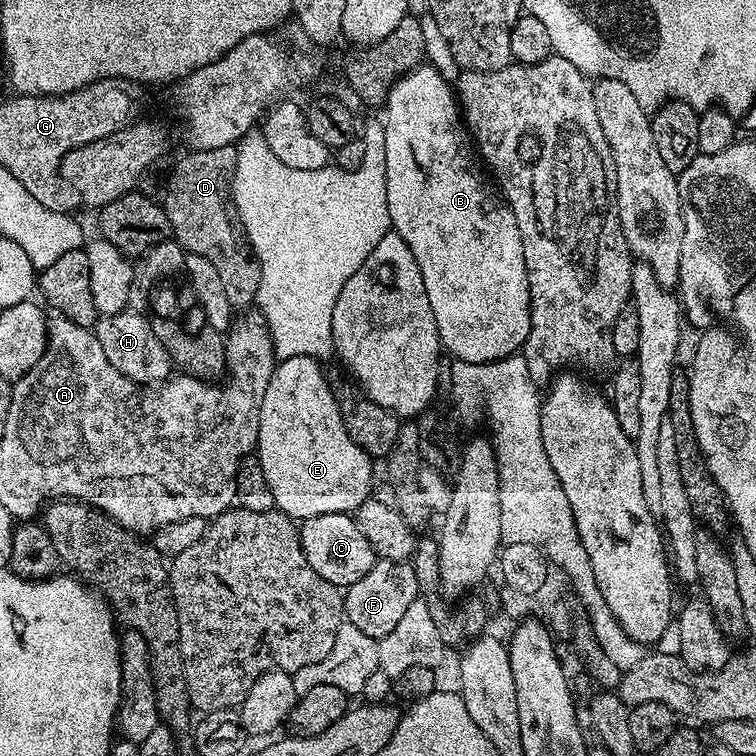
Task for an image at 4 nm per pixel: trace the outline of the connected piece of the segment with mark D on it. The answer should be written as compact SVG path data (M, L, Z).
M236 144L218 146L218 150L188 150L185 153L173 166L168 176L168 189L162 197L172 235L183 246L185 253L214 262L218 274L222 274L222 286L226 286L226 298L230 298L233 309L247 309L256 304L260 289L260 264L246 243L244 229L236 215L236 205L232 203Z

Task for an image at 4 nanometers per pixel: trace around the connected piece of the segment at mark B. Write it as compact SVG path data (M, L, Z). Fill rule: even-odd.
M421 66L407 72L392 84L388 98L383 105L382 123L386 138L386 206L391 227L403 238L406 246L414 254L418 262L418 270L422 270L422 282L426 282L426 294L430 298L430 310L434 310L434 322L438 326L441 345L453 352L456 360L465 360L475 364L489 364L494 360L501 360L507 356L515 356L521 351L530 334L530 290L526 278L526 262L522 254L522 234L518 230L518 222L514 218L511 208L494 191L491 183L484 184L482 177L476 173L477 161L474 159L473 149L470 147L469 137L466 135L466 125L458 107L458 97L453 85L444 81L444 76L436 68Z

